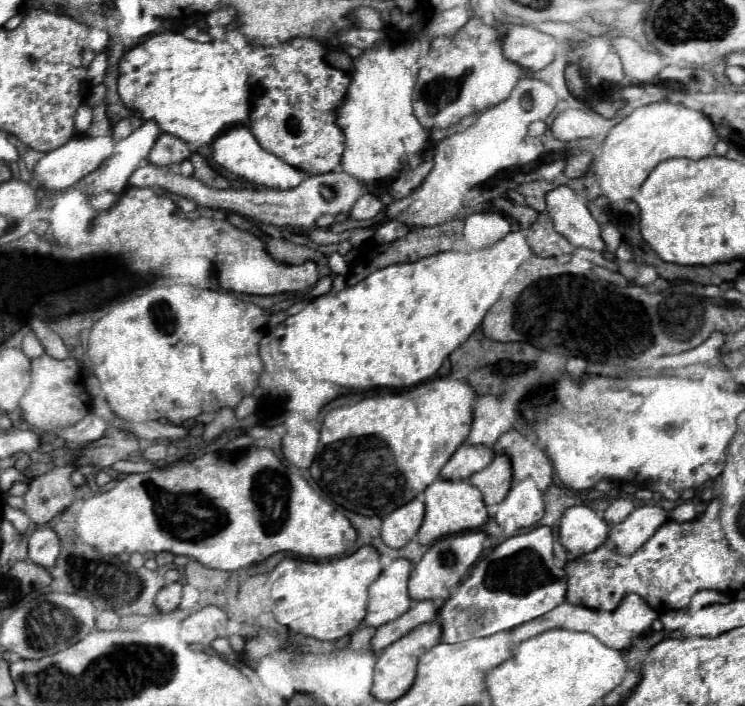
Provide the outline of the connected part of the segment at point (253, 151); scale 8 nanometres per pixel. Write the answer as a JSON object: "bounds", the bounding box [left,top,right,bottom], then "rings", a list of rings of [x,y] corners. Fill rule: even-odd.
{"bounds":[212,125,306,189],"rings":[[[234,125],[234,127],[226,129],[222,135],[218,135],[212,143],[212,159],[216,165],[224,167],[226,171],[230,171],[238,177],[244,177],[246,181],[250,181],[258,187],[290,189],[290,187],[296,187],[306,177],[306,173],[300,175],[294,167],[286,165],[282,159],[278,159],[276,155],[262,149],[246,125]]]}

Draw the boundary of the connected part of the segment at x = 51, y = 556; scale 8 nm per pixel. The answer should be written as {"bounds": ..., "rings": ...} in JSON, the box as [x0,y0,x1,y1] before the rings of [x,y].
{"bounds":[28,527,58,569],"rings":[[[38,527],[28,539],[28,559],[50,569],[58,557],[58,535],[50,527]]]}

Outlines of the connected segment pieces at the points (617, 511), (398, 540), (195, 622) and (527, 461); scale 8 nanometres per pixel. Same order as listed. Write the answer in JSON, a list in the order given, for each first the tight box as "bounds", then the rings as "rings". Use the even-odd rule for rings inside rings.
[{"bounds":[606,499,634,525],"rings":[[[616,499],[608,509],[606,509],[606,521],[610,525],[616,525],[620,521],[624,521],[630,513],[634,511],[634,503],[630,499]]]},{"bounds":[382,497,422,547],"rings":[[[416,497],[410,503],[388,513],[382,521],[382,541],[388,547],[404,547],[418,533],[418,527],[422,525],[422,515],[422,497]]]},{"bounds":[182,607,228,645],"rings":[[[204,607],[182,621],[182,639],[188,643],[210,645],[218,637],[228,637],[226,631],[228,617],[218,607]]]},{"bounds":[494,429,552,491],"rings":[[[512,429],[512,431],[504,433],[496,441],[494,451],[498,455],[506,455],[512,461],[514,479],[520,481],[520,479],[532,477],[540,491],[546,491],[552,485],[552,463],[550,463],[550,459],[546,457],[544,451],[540,451],[538,445],[532,445],[532,441],[528,441],[518,431]]]}]

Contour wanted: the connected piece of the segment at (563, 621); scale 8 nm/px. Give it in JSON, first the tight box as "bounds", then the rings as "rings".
{"bounds":[508,603,630,649],"rings":[[[562,603],[558,605],[554,611],[538,617],[538,619],[532,619],[530,623],[524,623],[522,627],[514,627],[508,631],[510,635],[510,643],[512,645],[518,645],[538,633],[544,633],[548,629],[568,629],[568,631],[588,631],[592,633],[598,641],[606,643],[608,647],[614,647],[614,649],[628,649],[630,645],[630,635],[624,635],[612,621],[612,615],[608,611],[598,611],[598,609],[590,609],[590,607],[578,607],[578,605],[572,605],[572,603]]]}

